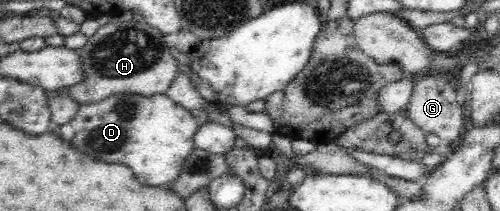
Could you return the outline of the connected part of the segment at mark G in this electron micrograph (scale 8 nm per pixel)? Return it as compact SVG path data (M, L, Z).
M434 75L415 81L411 89L411 96L405 105L405 116L419 129L427 133L434 133L440 139L459 142L460 136L466 130L466 109L458 104L456 96L456 82L446 76Z

